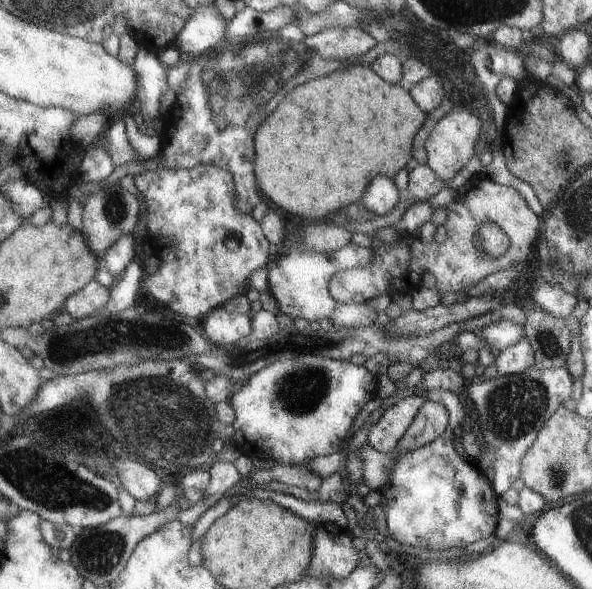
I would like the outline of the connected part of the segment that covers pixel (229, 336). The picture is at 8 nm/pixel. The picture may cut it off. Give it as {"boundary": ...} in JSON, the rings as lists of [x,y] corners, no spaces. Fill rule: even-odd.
{"boundary":[[[219,306],[202,319],[201,328],[215,344],[233,344],[237,338],[243,338],[249,334],[249,317],[248,313],[229,314]]]}

